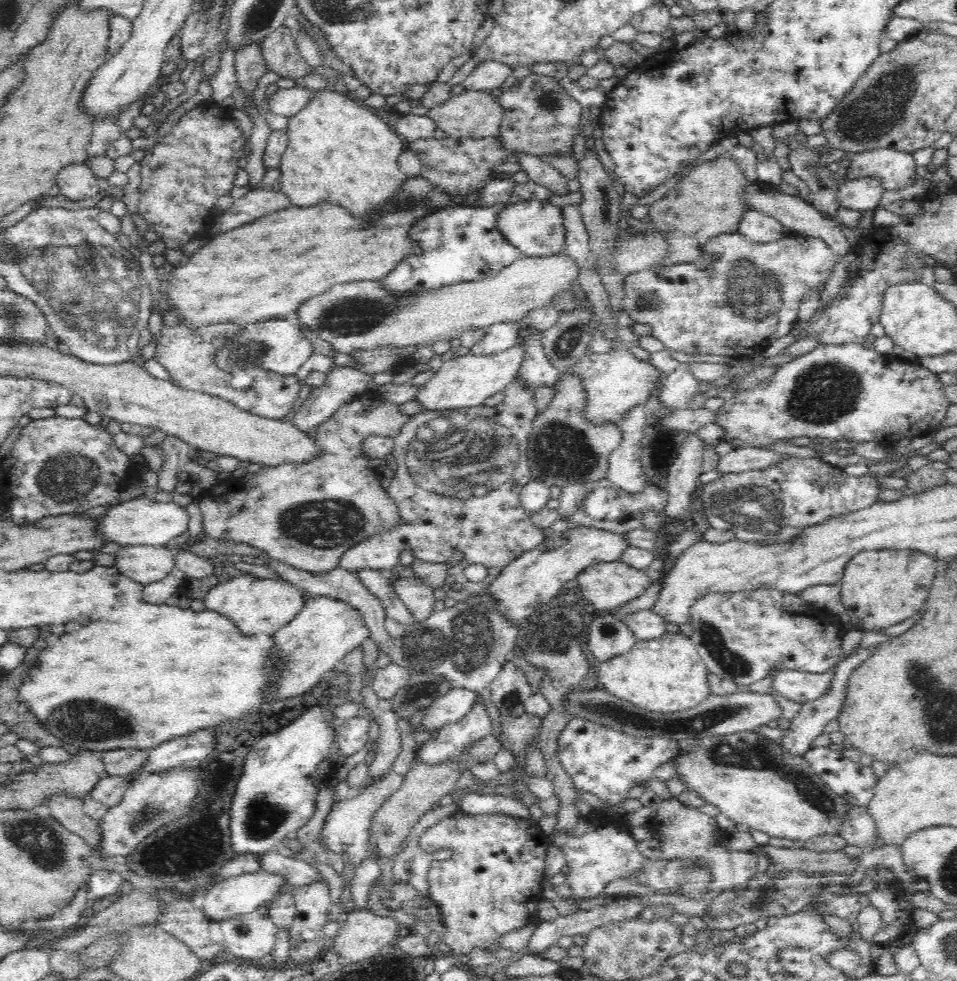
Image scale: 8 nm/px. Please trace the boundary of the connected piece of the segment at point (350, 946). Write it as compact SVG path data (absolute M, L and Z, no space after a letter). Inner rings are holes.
M351 907L342 919L342 927L330 949L344 959L343 964L361 963L397 940L399 923L392 917Z

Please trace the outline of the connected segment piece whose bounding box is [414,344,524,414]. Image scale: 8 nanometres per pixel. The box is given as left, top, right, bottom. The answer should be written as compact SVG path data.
M517 344L507 351L492 356L474 356L468 353L446 361L430 376L428 382L424 382L417 388L414 400L420 404L422 414L482 406L489 396L496 392L503 392L504 388L510 384L512 376L516 374L516 370L519 370L522 356L524 356L522 345Z

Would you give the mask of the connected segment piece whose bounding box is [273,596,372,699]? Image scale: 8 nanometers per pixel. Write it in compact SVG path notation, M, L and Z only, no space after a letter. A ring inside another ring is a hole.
M328 596L310 597L294 620L273 636L284 657L292 659L288 670L283 670L286 672L286 680L282 684L278 699L308 693L316 684L334 672L349 652L354 652L356 648L362 647L366 640L372 639L372 633L359 608L352 606L346 600Z

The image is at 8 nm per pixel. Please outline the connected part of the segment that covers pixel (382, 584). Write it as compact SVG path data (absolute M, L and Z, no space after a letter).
M358 568L354 570L356 576L364 583L370 594L373 594L384 611L384 617L394 620L406 626L413 622L408 607L400 600L399 594L395 591L395 584L399 582L391 570L374 570L372 568Z

